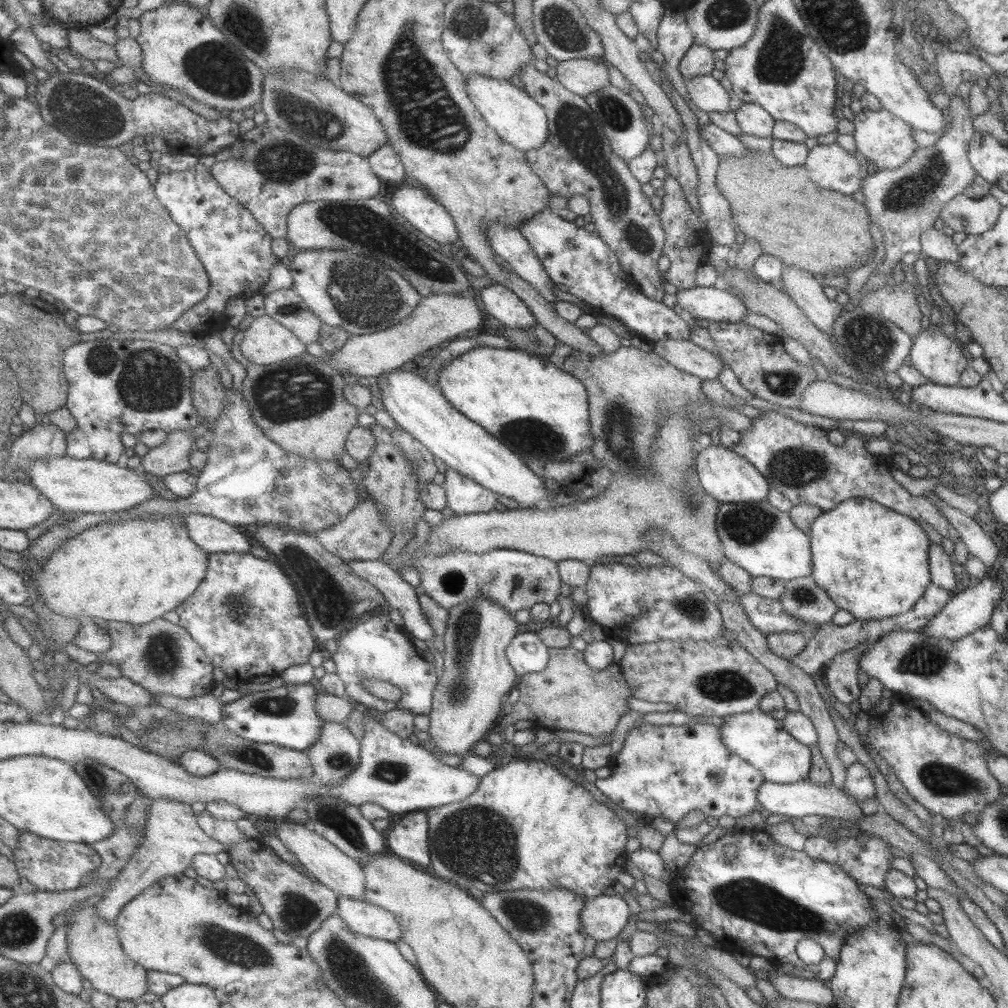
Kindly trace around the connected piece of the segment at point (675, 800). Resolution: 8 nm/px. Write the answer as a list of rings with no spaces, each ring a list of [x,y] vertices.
[[[691,722],[683,726],[641,724],[633,727],[626,734],[621,749],[615,754],[610,776],[597,779],[595,787],[617,806],[646,823],[657,816],[676,823],[692,810],[700,810],[705,816],[716,819],[723,814],[735,819],[747,816],[757,805],[757,788],[764,782],[763,776],[757,768],[729,752],[721,739],[718,727],[713,724]]]

